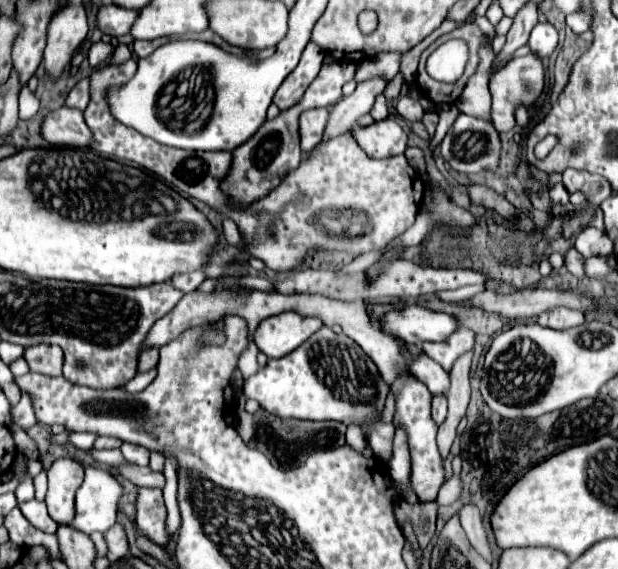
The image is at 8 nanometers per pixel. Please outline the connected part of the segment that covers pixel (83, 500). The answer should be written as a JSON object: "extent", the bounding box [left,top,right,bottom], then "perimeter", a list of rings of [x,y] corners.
{"extent":[68,468,122,534],"perimeter":[[[86,468],[86,478],[76,492],[76,516],[68,524],[84,534],[106,532],[116,524],[116,504],[122,486],[104,468]]]}

